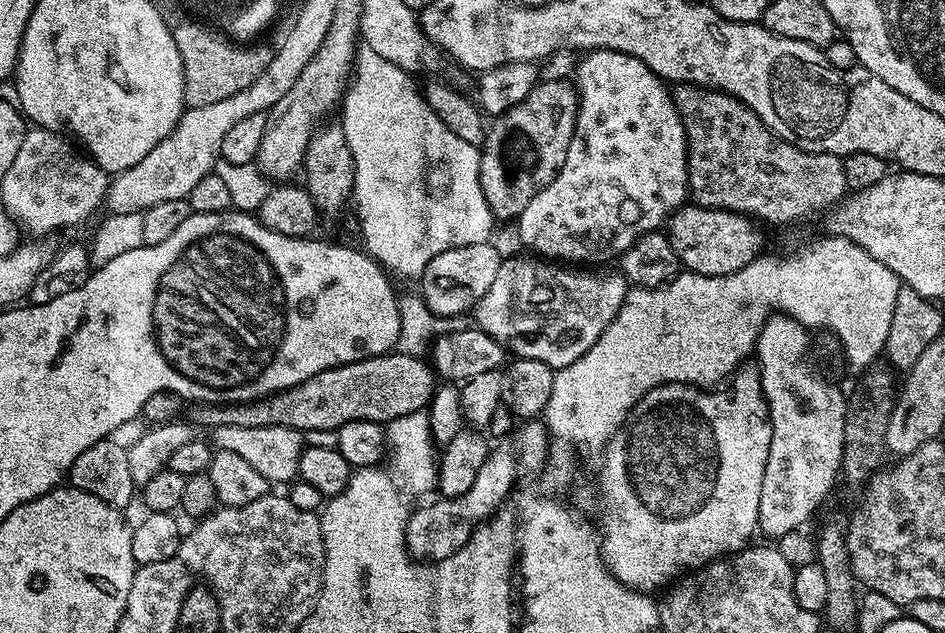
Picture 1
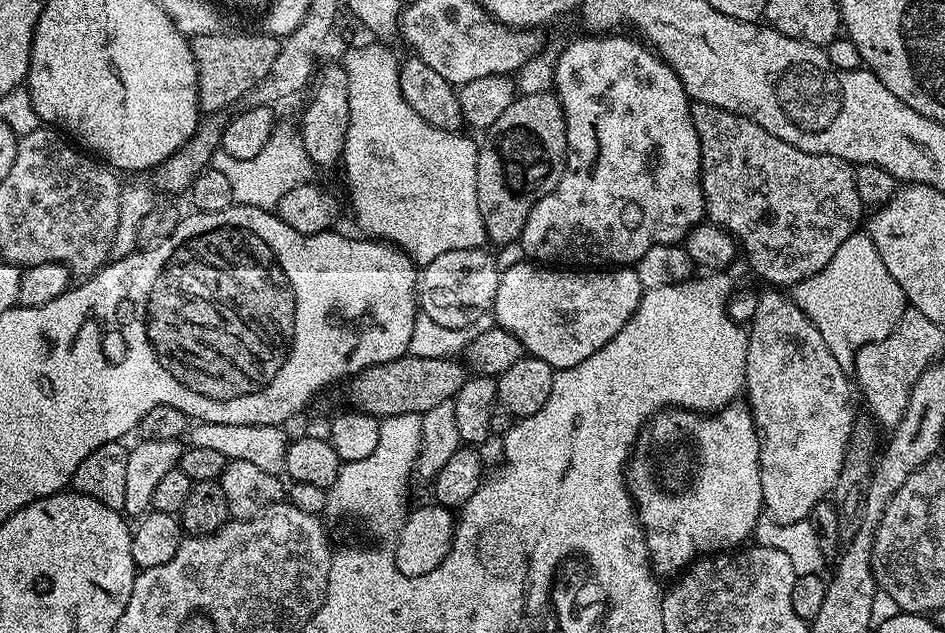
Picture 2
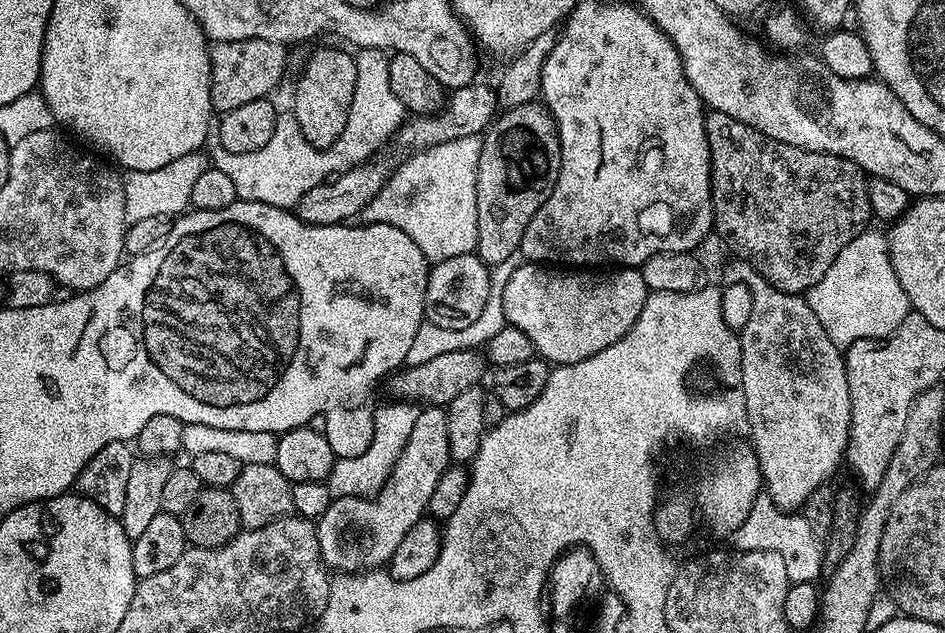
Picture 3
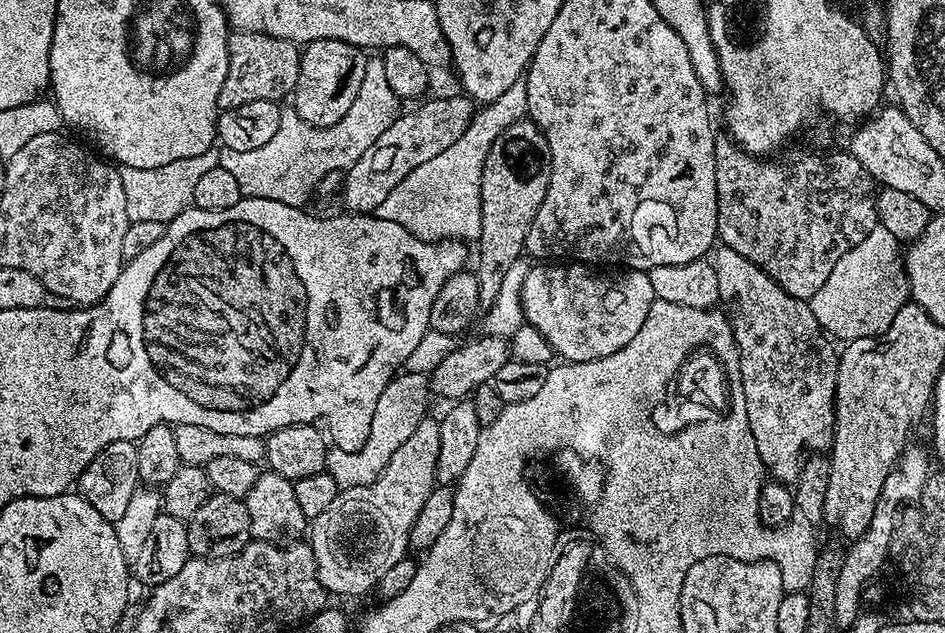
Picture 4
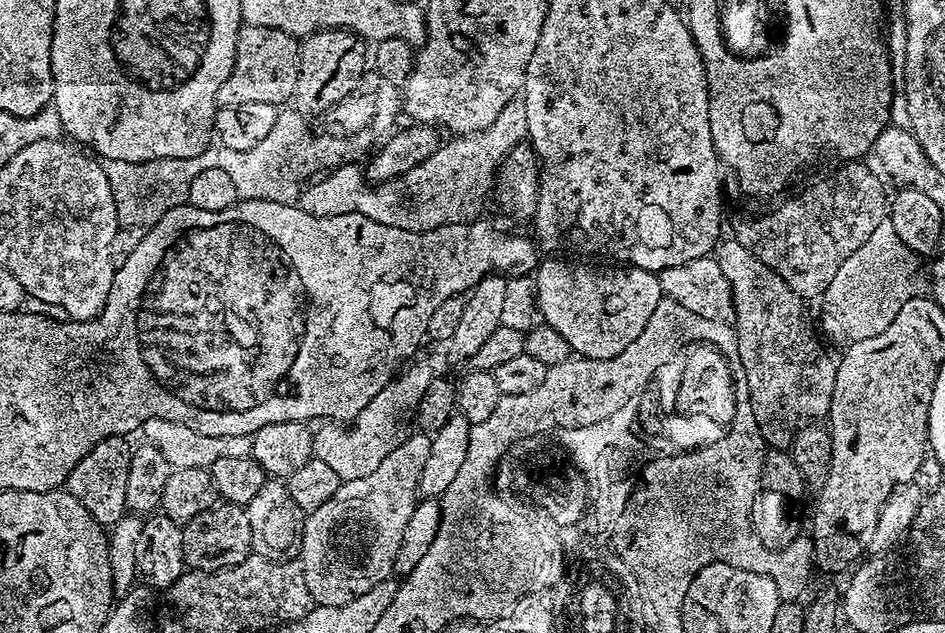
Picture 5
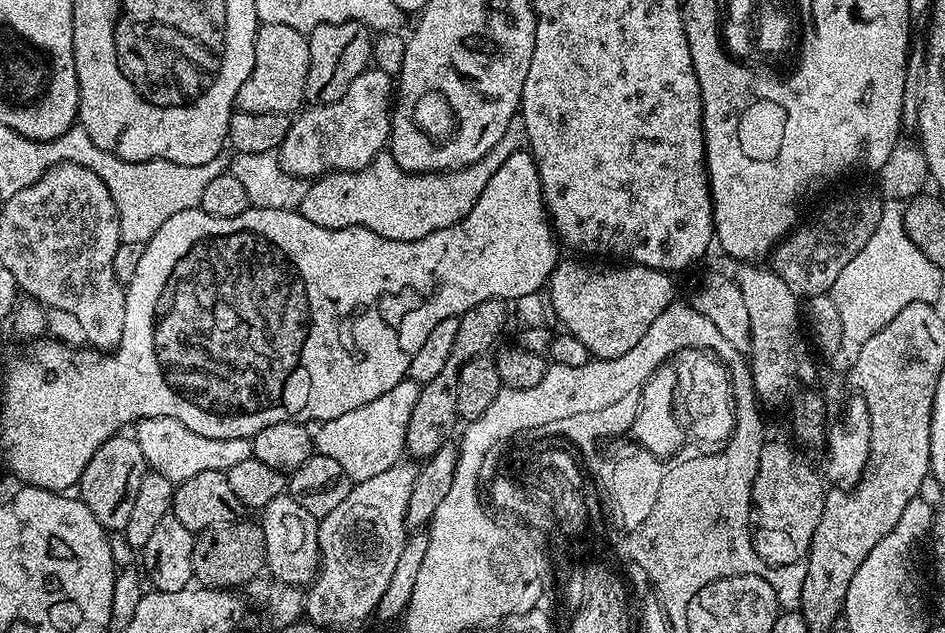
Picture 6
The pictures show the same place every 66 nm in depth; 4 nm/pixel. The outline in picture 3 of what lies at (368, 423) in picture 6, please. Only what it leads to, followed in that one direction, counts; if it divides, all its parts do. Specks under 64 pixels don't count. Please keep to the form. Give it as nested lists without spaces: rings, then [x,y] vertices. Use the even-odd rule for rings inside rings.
[[[391,402],[375,409],[372,417],[374,434],[370,437],[366,447],[358,458],[339,458],[334,470],[327,478],[330,494],[337,496],[375,497],[376,493],[388,481],[388,475],[398,462],[402,450],[406,446],[406,438],[410,438],[410,430],[414,430],[414,418],[417,409],[408,402]]]

